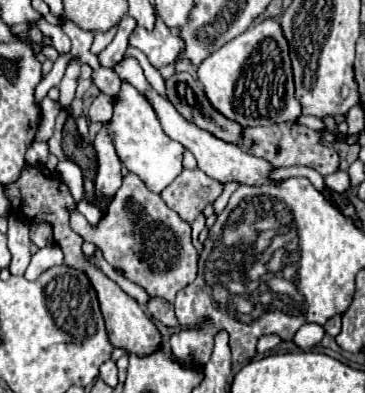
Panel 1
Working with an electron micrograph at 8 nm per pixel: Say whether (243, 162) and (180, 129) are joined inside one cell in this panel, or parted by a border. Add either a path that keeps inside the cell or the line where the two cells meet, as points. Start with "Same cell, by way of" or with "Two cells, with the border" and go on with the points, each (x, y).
Same cell, by way of (212, 147)

